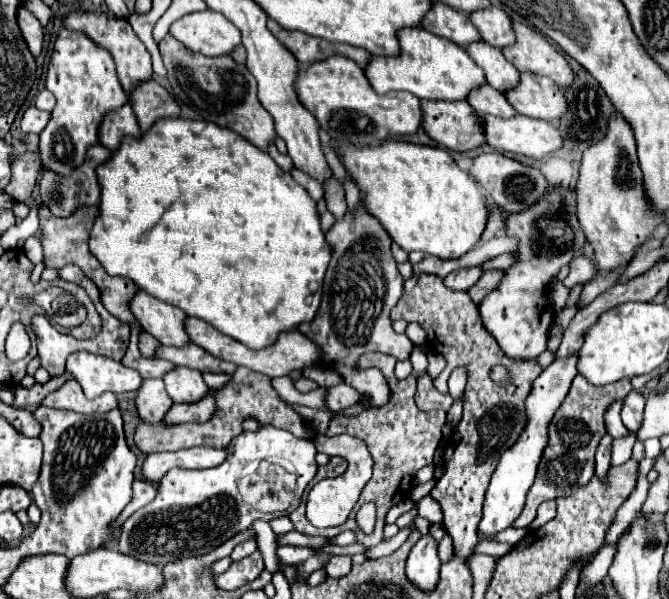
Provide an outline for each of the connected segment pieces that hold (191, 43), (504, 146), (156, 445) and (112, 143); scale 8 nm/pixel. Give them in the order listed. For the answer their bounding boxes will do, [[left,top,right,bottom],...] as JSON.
[[170,10,240,56],[482,114,562,160],[134,366,306,454],[100,104,140,150]]

